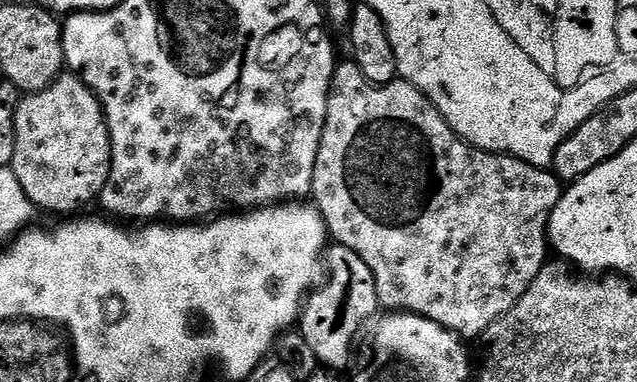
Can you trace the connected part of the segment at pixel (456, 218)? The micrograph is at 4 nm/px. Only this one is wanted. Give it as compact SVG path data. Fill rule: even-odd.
M350 58L344 60L344 64L343 61L336 63L335 73L331 79L325 130L321 134L321 146L317 150L317 166L313 170L311 196L314 207L323 215L330 239L353 250L353 254L357 254L361 262L369 266L369 270L373 272L373 282L377 286L377 298L384 309L410 312L413 316L432 320L460 338L482 337L483 331L493 326L493 322L497 322L501 314L517 306L525 290L533 286L533 278L537 278L537 274L541 274L541 270L548 263L547 227L561 195L561 182L554 171L526 164L517 157L502 152L483 152L471 144L466 144L451 129L449 122L445 122L443 115L433 106L433 102L429 102L429 98L421 94L421 90L417 90L402 78L396 78L392 84L370 84L354 60Z

